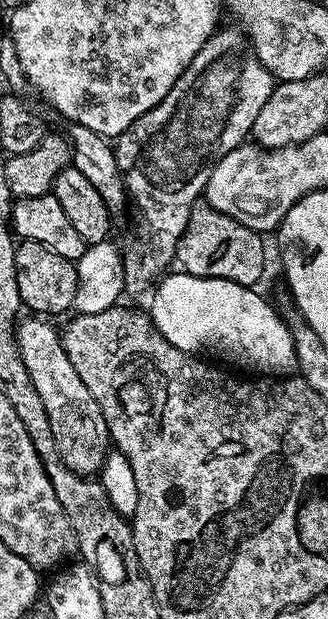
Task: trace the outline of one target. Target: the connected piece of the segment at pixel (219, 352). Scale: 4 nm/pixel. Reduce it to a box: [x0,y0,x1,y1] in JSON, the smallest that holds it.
[150,273,297,379]

